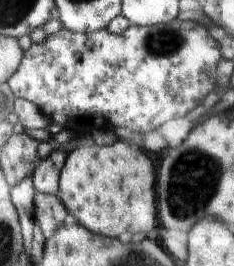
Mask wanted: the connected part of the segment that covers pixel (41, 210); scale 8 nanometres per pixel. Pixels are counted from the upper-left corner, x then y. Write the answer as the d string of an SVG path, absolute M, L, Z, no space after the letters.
M35 194L35 218L37 224L41 227L41 230L45 236L52 235L57 232L63 224L67 224L70 216L68 209L57 196L53 194L45 196L45 194Z

